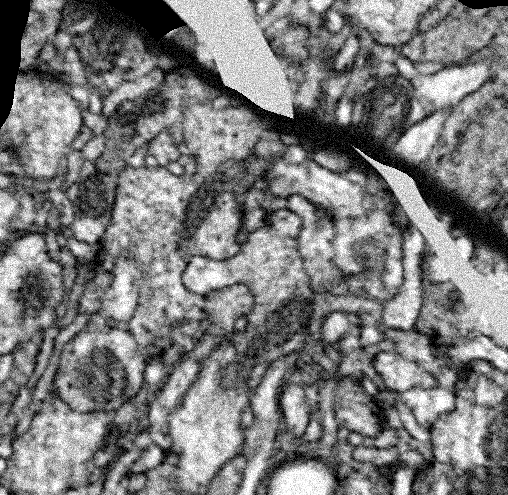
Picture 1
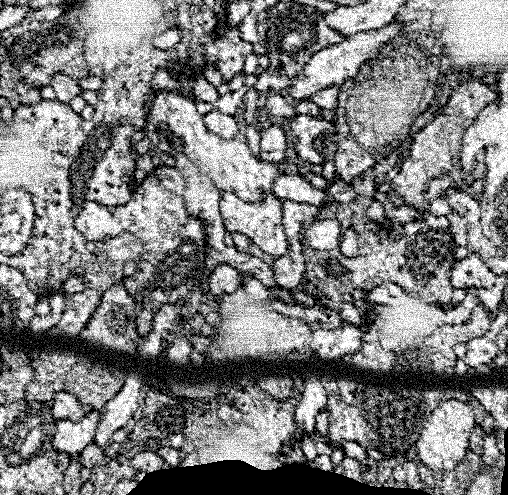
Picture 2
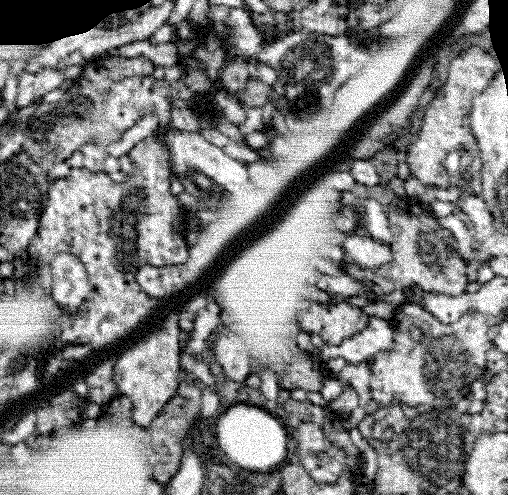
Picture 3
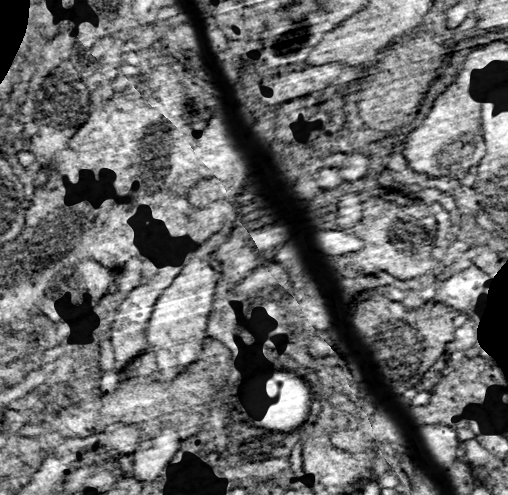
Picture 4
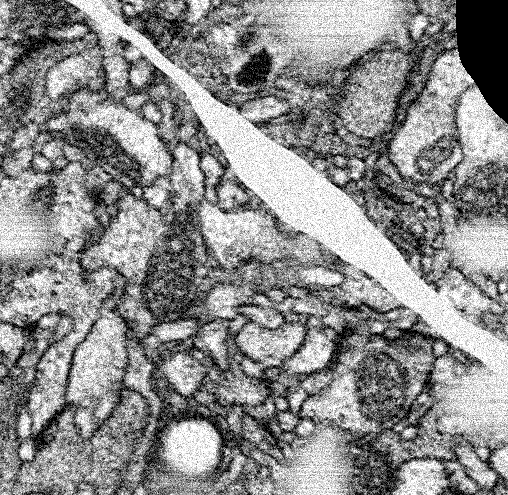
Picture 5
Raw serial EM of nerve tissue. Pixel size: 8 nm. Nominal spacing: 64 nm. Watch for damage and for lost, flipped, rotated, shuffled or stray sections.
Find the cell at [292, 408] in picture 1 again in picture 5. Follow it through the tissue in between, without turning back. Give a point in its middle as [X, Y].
[184, 372]

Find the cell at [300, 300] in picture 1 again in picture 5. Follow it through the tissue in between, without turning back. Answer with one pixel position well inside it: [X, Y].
[160, 254]

